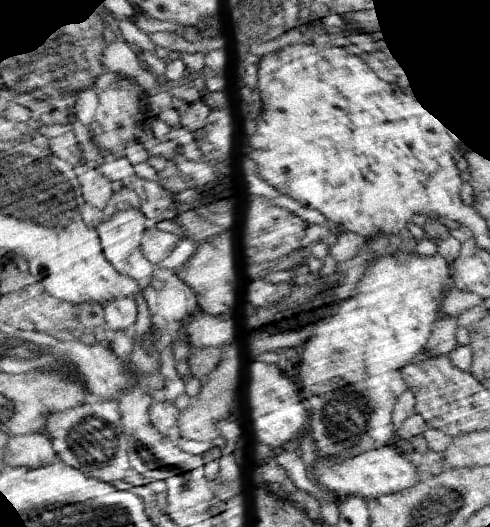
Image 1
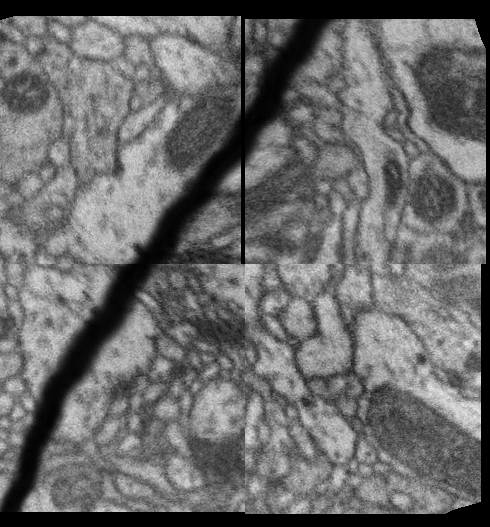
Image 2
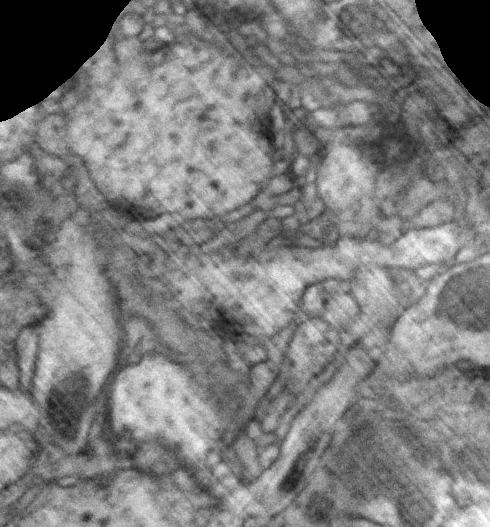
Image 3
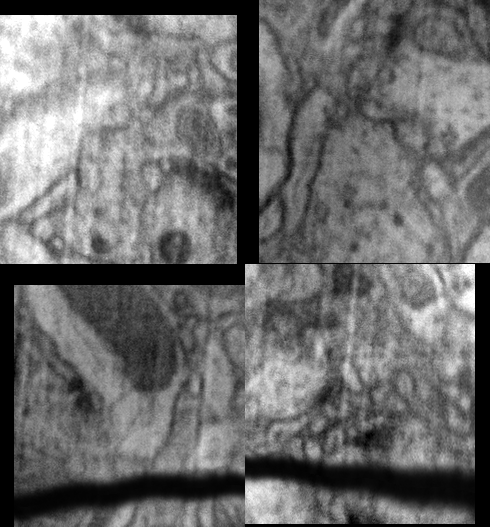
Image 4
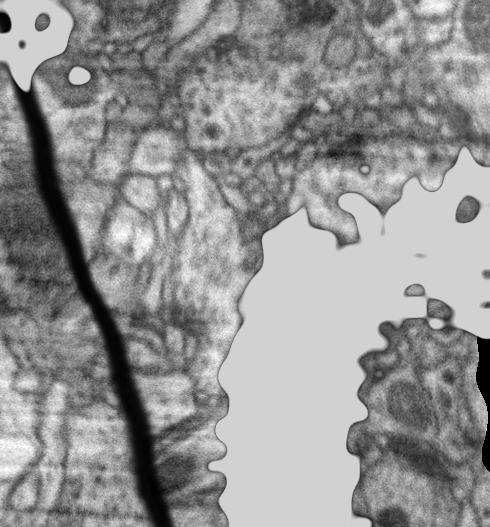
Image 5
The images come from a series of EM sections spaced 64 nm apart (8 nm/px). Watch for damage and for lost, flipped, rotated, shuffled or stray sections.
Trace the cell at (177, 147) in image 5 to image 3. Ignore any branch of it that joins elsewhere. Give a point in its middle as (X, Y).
(375, 297)

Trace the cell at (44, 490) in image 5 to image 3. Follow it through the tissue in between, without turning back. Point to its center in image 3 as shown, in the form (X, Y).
(308, 435)

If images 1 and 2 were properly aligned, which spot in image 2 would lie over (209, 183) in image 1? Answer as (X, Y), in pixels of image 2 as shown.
(244, 362)

